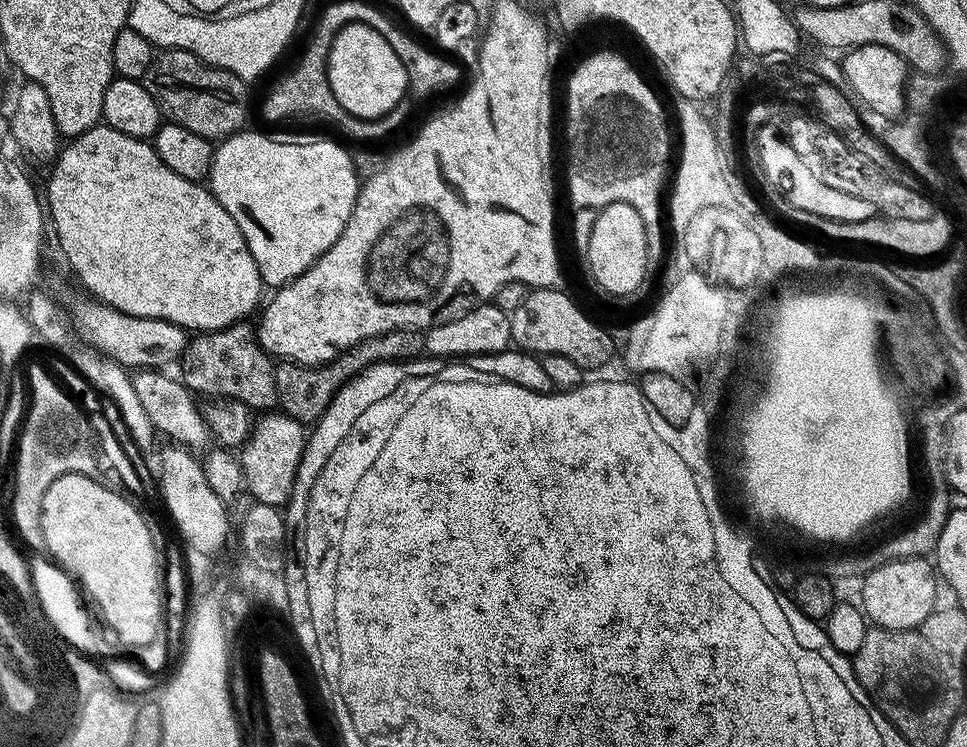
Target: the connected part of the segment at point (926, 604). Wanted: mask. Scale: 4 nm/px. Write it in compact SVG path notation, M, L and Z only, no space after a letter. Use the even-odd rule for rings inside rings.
M924 558L894 561L881 566L863 577L860 585L859 603L865 617L882 628L913 628L937 607L938 576L933 565Z

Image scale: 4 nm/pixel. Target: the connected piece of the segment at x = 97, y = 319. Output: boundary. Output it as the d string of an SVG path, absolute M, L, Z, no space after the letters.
M91 303L77 306L74 313L75 335L87 347L98 349L102 356L116 360L128 370L166 368L166 365L181 359L190 341L187 331L174 323L126 315L108 304Z

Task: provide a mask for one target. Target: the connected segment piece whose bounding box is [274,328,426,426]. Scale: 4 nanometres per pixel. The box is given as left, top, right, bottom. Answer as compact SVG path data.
M407 328L378 334L350 346L340 356L323 366L305 366L291 362L280 362L275 365L274 373L277 384L279 411L290 419L296 419L303 426L315 425L320 415L327 410L330 402L346 382L350 382L359 372L375 364L395 364L405 360L414 360L425 355L425 333Z

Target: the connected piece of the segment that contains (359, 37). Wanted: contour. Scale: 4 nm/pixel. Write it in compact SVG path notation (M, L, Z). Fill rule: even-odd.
M349 23L333 38L328 77L334 98L342 102L347 112L363 120L377 120L393 112L410 92L405 66L383 34L368 24Z

